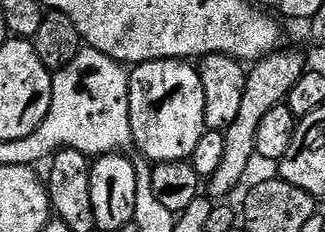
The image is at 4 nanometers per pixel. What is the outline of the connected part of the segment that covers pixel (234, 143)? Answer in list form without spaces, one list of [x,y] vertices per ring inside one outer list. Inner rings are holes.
[[[284,48],[272,51],[262,58],[257,59],[245,75],[243,98],[239,108],[239,114],[224,132],[225,151],[223,160],[220,162],[216,173],[214,173],[206,184],[206,192],[218,199],[228,195],[243,178],[246,168],[251,160],[255,157],[256,151],[256,134],[258,124],[261,118],[270,110],[270,108],[283,103],[291,92],[298,85],[299,79],[303,76],[304,70],[301,63],[296,63],[294,53]]]

